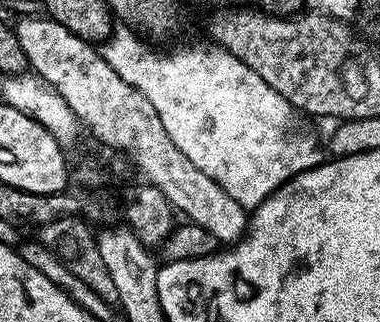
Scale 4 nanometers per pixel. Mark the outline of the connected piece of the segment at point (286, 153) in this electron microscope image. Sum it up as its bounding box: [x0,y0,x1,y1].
[101,25,325,209]

